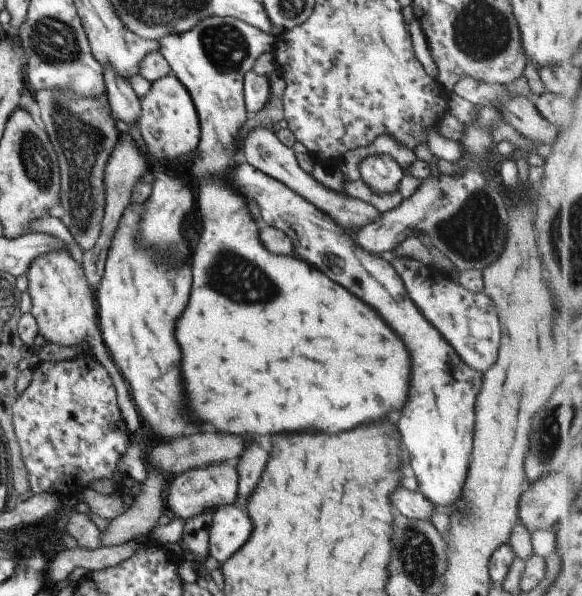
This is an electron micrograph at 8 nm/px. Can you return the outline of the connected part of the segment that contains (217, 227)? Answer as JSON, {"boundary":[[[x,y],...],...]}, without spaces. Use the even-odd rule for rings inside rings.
{"boundary":[[[205,16],[187,32],[169,35],[157,41],[161,44],[161,49],[158,51],[172,68],[172,74],[188,90],[200,126],[199,144],[193,152],[190,166],[191,172],[197,178],[195,184],[197,186],[197,210],[199,211],[197,218],[199,236],[197,236],[197,242],[195,242],[195,246],[189,254],[193,284],[191,284],[191,292],[189,292],[189,302],[185,304],[185,310],[181,312],[181,316],[175,320],[175,330],[173,330],[173,336],[175,336],[177,346],[181,350],[179,370],[181,370],[181,384],[185,388],[185,410],[187,410],[187,414],[193,420],[197,420],[201,424],[209,424],[217,432],[227,432],[227,434],[281,434],[281,432],[301,432],[301,430],[321,430],[321,432],[327,432],[327,434],[335,434],[335,432],[341,432],[341,430],[349,430],[349,428],[353,428],[361,422],[369,422],[369,418],[381,418],[381,416],[389,414],[391,410],[399,410],[403,406],[403,400],[405,400],[407,376],[409,376],[409,358],[407,358],[405,348],[403,348],[403,358],[401,358],[399,338],[383,324],[383,320],[369,306],[365,306],[361,300],[357,300],[345,288],[333,284],[329,278],[325,278],[319,270],[315,270],[307,262],[287,255],[270,253],[259,238],[259,228],[249,214],[246,196],[230,183],[232,169],[241,160],[241,147],[235,146],[238,133],[247,117],[242,93],[244,74],[251,69],[255,58],[260,54],[272,52],[275,36],[233,17]]]}

